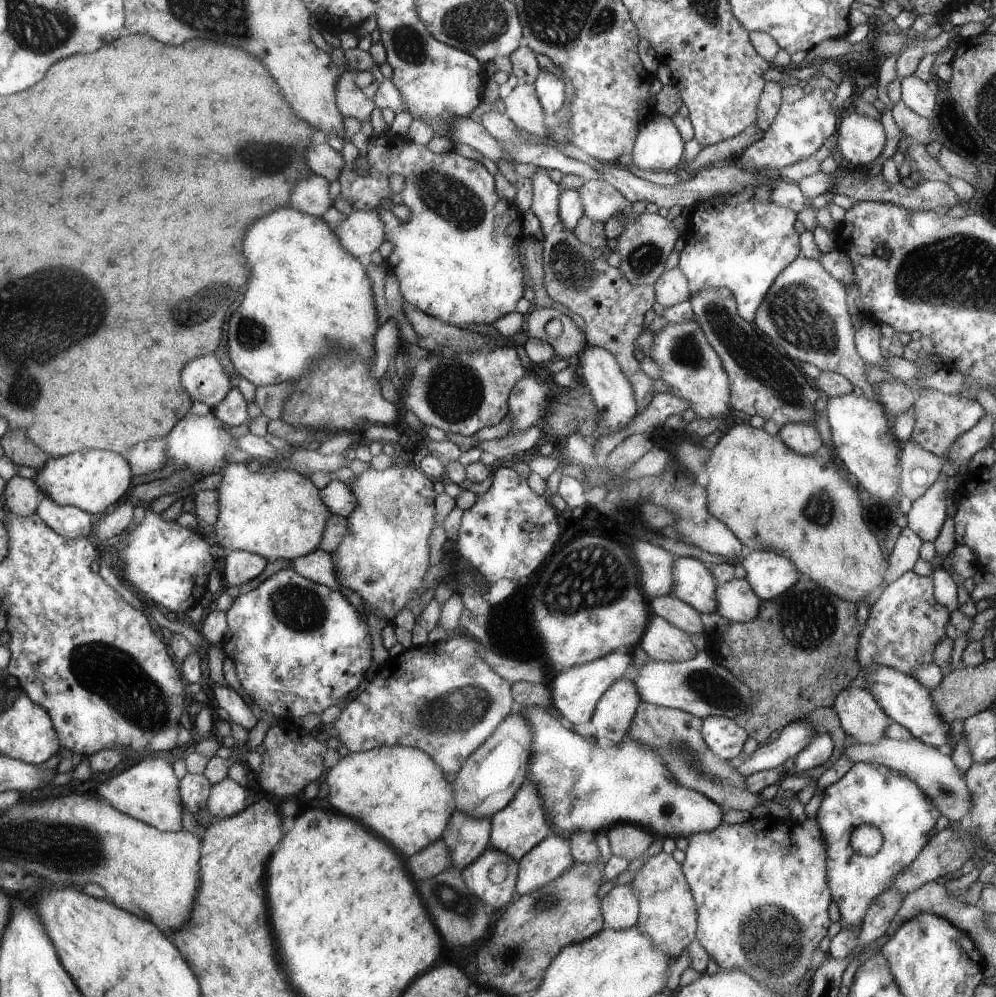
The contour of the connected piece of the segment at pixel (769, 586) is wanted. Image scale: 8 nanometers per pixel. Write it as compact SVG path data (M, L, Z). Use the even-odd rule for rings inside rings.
M751 551L742 560L747 574L746 580L751 583L754 591L762 601L774 600L777 596L789 591L800 579L800 571L789 558L780 556L772 551Z

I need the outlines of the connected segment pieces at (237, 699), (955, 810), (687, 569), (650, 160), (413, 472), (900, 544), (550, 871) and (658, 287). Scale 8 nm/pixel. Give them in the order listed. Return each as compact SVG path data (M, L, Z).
M216 683L214 686L215 701L230 715L230 720L240 724L249 732L256 726L257 718L239 692L228 685Z
M912 737L908 740L883 738L879 743L854 743L846 746L845 752L854 763L867 762L884 765L900 771L926 792L937 809L951 822L964 822L973 809L973 800L967 787L965 772L956 767L950 753L924 744Z
M693 557L676 558L673 564L673 586L672 596L679 598L682 602L689 604L699 613L701 612L717 612L718 603L718 579L712 574L708 565L705 565L700 559Z
M660 113L640 130L632 151L631 169L668 171L676 168L676 164L682 162L684 146L672 117Z
M400 461L399 464L393 464L391 467L384 471L376 471L374 468L369 466L363 473L359 475L356 474L356 479L354 482L349 481L349 487L352 489L352 492L355 494L357 505L356 508L349 514L347 517L347 521L349 524L349 533L344 536L344 540L340 543L340 546L335 550L334 553L331 554L333 558L333 565L335 566L335 575L338 580L342 581L342 584L351 588L356 594L360 595L360 598L364 600L364 604L373 606L375 611L378 611L381 614L381 617L386 617L387 621L394 625L394 620L396 614L406 606L406 604L410 604L410 608L412 609L415 618L421 614L420 610L420 597L422 592L422 579L424 578L424 574L428 570L428 566L430 566L430 556L428 556L428 540L430 540L430 534L432 534L432 528L434 528L434 524L437 524L436 520L436 509L434 506L434 499L436 498L436 490L434 490L434 484L432 484L432 480L425 474L420 472L420 469L406 467Z
M910 527L902 529L896 539L895 547L888 557L887 572L885 572L883 588L876 592L880 594L888 585L895 583L903 574L912 571L912 567L921 556L920 547L923 540Z
M555 832L539 842L530 853L519 860L518 884L515 892L519 896L543 888L556 880L576 864L568 839Z
M680 267L664 272L653 285L655 286L656 302L662 304L665 309L674 306L674 304L680 304L684 300L689 300L691 297L689 280Z

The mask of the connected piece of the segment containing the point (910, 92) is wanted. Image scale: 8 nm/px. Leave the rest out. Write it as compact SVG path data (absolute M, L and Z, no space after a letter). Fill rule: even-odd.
M916 75L904 77L901 82L901 99L904 104L924 118L931 118L938 98L931 87Z

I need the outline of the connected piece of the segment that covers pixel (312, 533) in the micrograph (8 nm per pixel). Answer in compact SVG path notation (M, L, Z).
M230 463L224 470L224 478L216 486L219 494L220 512L214 526L217 532L216 543L222 548L235 551L248 551L263 555L268 562L275 564L280 560L294 560L312 554L321 548L326 534L327 522L332 516L323 497L312 481L296 471L280 469L274 472L262 470L250 472L247 463Z

